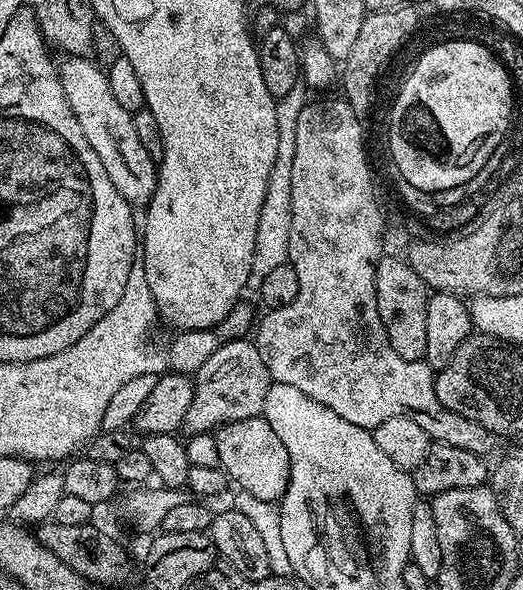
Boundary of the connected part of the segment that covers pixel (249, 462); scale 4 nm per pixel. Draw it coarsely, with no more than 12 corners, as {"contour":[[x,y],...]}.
{"contour":[[260,416],[213,434],[238,489],[278,503],[289,455]]}

